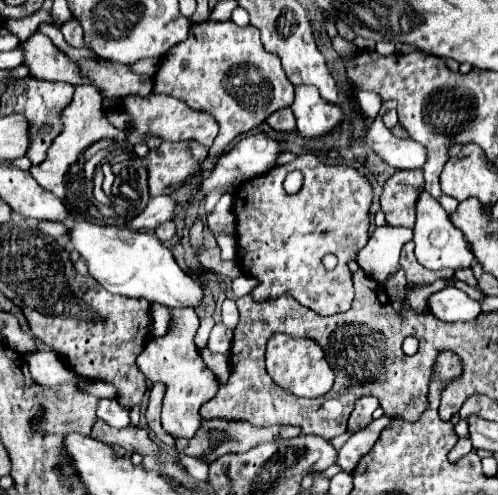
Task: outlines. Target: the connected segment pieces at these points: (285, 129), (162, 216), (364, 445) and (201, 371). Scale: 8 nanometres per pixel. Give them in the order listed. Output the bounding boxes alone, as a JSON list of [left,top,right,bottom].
[[268,107,296,133],[122,195,176,231],[336,417,392,471],[136,309,220,437]]

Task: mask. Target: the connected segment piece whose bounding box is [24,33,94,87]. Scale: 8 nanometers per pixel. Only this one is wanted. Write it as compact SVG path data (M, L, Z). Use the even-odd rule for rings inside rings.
M34 33L28 41L24 41L26 59L30 75L44 81L64 81L70 85L94 85L82 71L68 59L46 35Z

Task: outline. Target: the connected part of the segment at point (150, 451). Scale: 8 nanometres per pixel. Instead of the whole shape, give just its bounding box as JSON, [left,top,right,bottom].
[90,421,160,471]

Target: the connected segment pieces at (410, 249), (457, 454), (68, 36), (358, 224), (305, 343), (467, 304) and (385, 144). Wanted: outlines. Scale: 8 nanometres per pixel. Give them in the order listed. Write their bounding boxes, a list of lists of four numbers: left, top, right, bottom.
[[400,241,452,285],[448,437,472,463],[60,17,86,47],[236,153,372,317],[266,333,334,397],[428,287,480,321],[366,117,428,169]]

